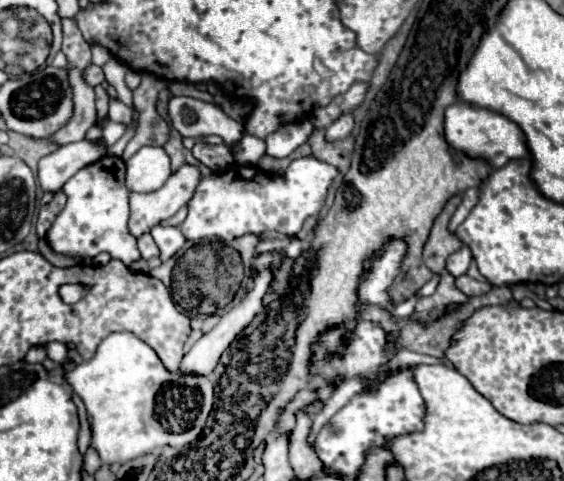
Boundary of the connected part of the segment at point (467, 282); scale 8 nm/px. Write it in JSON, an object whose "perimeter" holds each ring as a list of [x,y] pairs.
{"perimeter":[[[465,274],[459,277],[459,282],[456,282],[456,288],[464,292],[466,296],[480,296],[480,294],[490,290],[490,284],[488,282],[478,282],[478,280]]]}

